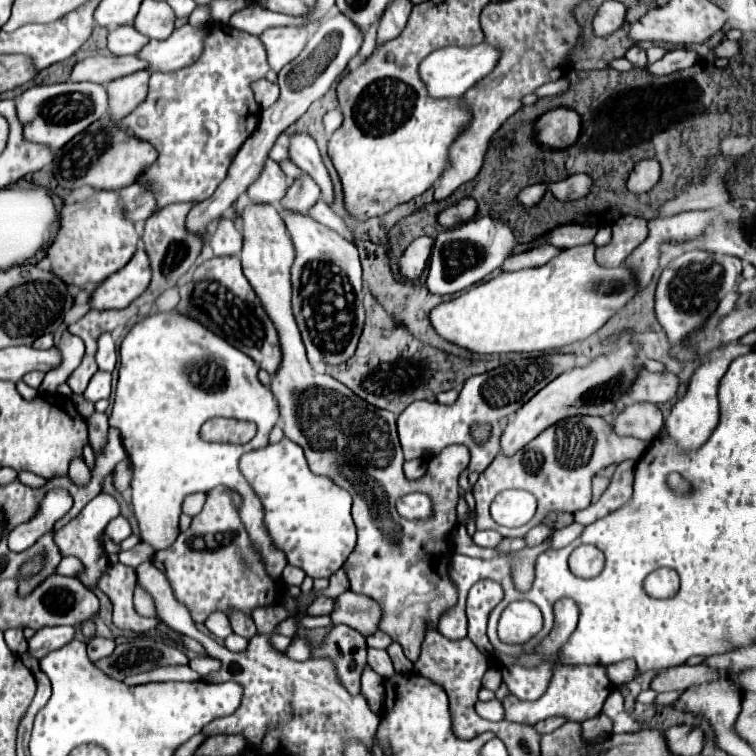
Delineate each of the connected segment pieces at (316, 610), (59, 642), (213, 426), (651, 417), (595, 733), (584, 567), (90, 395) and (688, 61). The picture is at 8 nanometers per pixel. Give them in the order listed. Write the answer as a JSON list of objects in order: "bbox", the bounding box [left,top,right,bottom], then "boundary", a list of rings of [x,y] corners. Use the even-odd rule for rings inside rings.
[{"bbox":[307,595,335,615],"boundary":[[[321,595],[307,607],[307,613],[309,615],[329,615],[333,609],[335,609],[335,599]]]},{"bbox":[29,627,75,659],"boundary":[[[47,627],[39,629],[29,639],[29,653],[37,659],[43,659],[47,653],[61,649],[63,645],[75,639],[75,627]]]},{"bbox":[201,419,255,441],"boundary":[[[209,419],[201,427],[201,437],[203,441],[239,441],[243,437],[241,427],[255,427],[255,425],[239,419]]]},{"bbox":[613,403,663,439],"boundary":[[[637,403],[621,411],[613,427],[617,435],[653,439],[663,429],[663,417],[653,403]]]},{"bbox":[581,713,611,741],"boundary":[[[599,713],[599,715],[583,721],[581,729],[583,729],[583,739],[591,741],[591,739],[597,739],[597,737],[609,735],[611,733],[611,721],[609,721],[607,715]]]},{"bbox":[569,545,605,577],"boundary":[[[587,545],[587,549],[575,549],[571,553],[569,569],[577,577],[595,577],[601,573],[603,561],[605,561],[603,553],[597,547]]]},{"bbox":[83,371,111,403],"boundary":[[[97,371],[91,381],[89,381],[89,387],[85,389],[83,397],[91,403],[97,403],[99,399],[107,399],[111,393],[111,373],[105,373],[105,371]]]},{"bbox":[647,47,699,75],"boundary":[[[677,47],[673,51],[669,51],[663,59],[651,63],[647,69],[651,69],[651,73],[655,73],[655,75],[669,75],[673,71],[679,71],[679,69],[695,65],[697,57],[699,55],[691,47]]]}]

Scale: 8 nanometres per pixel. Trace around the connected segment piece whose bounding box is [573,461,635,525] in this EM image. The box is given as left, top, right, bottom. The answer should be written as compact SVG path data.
M635 461L619 463L615 469L615 475L611 479L611 485L601 495L601 499L595 505L589 505L587 509L573 513L575 523L589 525L597 519L609 515L611 511L623 507L631 499L631 493L633 493L633 469L635 469Z

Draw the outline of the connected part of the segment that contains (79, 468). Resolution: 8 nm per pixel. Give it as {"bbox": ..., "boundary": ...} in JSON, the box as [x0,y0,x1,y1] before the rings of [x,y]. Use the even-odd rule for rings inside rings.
{"bbox":[69,457,89,485],"boundary":[[[75,457],[69,465],[69,477],[77,485],[85,485],[89,481],[89,467],[85,465],[83,457]]]}

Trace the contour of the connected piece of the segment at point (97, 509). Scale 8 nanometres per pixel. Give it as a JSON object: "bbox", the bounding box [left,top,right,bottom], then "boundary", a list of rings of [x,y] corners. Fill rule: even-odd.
{"bbox":[55,493,121,587],"boundary":[[[99,493],[95,499],[91,499],[83,511],[79,513],[79,517],[71,519],[63,529],[59,529],[55,533],[55,543],[59,545],[61,549],[61,555],[67,557],[67,555],[73,555],[77,559],[81,559],[81,563],[85,565],[85,573],[79,575],[79,579],[87,585],[87,587],[93,587],[97,583],[97,579],[105,573],[107,565],[109,565],[109,559],[105,555],[105,551],[101,549],[101,545],[97,543],[97,537],[103,533],[103,529],[107,527],[107,523],[111,519],[115,519],[117,515],[121,515],[121,507],[117,503],[117,499],[109,493]]]}

